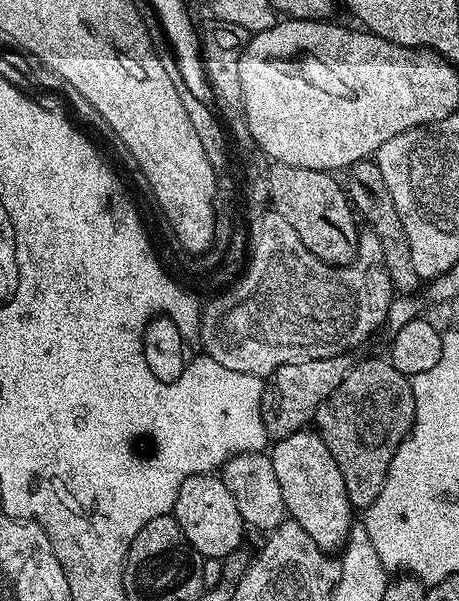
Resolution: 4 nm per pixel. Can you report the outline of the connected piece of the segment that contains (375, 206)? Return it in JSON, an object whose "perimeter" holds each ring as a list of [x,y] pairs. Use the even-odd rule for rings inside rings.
{"perimeter":[[[367,159],[353,164],[349,169],[350,186],[348,185],[349,201],[359,217],[368,222],[367,227],[378,235],[379,245],[382,246],[382,265],[387,271],[389,285],[399,295],[413,295],[417,293],[422,281],[414,262],[411,261],[409,239],[406,238],[405,227],[402,218],[398,215],[397,206],[390,196],[389,187],[386,186],[382,172],[374,160]]]}

